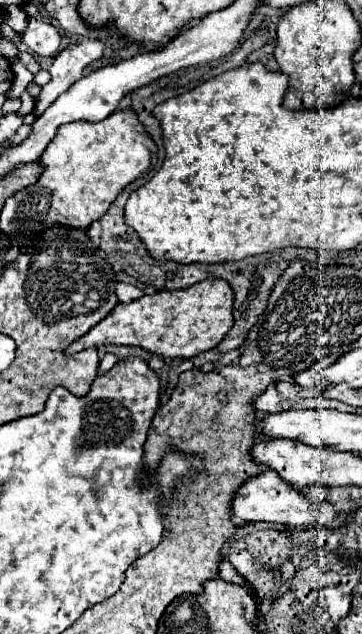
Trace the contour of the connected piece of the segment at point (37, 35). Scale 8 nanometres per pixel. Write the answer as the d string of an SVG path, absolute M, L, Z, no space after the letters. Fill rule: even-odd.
M31 19L27 23L25 35L23 35L23 43L31 51L35 51L37 55L55 57L57 49L59 49L59 43L61 43L61 35L51 23L45 23L45 21L39 21L39 19Z

